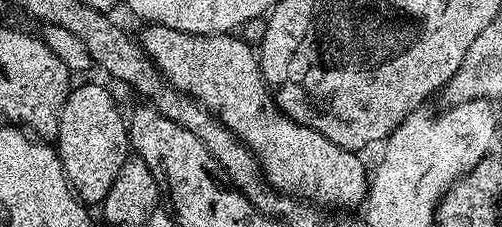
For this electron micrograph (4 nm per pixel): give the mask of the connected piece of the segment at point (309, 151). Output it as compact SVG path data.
M151 22L145 23L138 35L138 43L144 53L156 62L156 69L164 75L180 92L193 96L206 110L210 110L229 128L244 144L252 149L262 165L262 171L271 187L281 192L295 194L305 201L325 209L352 210L359 209L368 195L370 168L363 164L357 153L346 150L342 146L334 146L330 138L318 134L305 124L290 119L277 106L273 93L262 78L258 52L249 41L236 34L218 36L191 36L185 32L174 30L170 26L162 26Z

